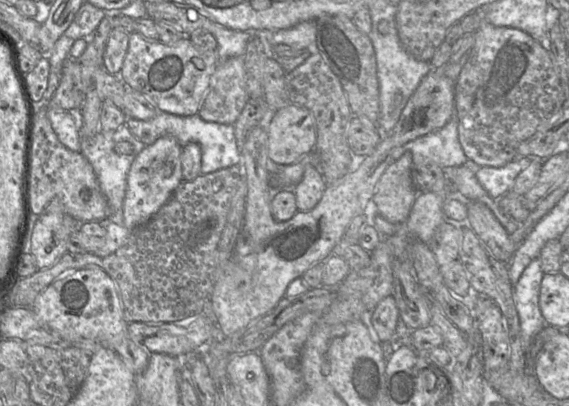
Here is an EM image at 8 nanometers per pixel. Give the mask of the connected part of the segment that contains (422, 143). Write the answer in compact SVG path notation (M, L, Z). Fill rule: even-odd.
M455 106L450 120L442 128L393 149L391 158L397 161L406 152L410 152L414 167L434 162L441 168L463 166L466 162L473 161L467 158L460 144L458 124Z

